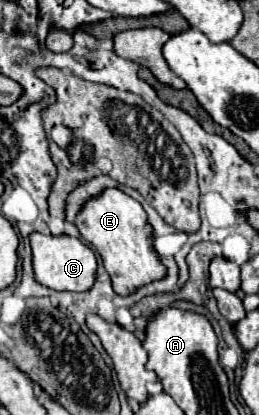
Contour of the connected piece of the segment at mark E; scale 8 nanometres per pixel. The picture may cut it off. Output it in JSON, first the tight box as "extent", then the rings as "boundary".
{"extent":[75,189,167,295],"boundary":[[[107,189],[99,197],[87,201],[75,225],[81,231],[83,239],[99,251],[117,295],[131,295],[139,287],[159,281],[167,275],[167,267],[161,263],[159,255],[153,249],[153,227],[147,219],[145,209],[123,191]]]}

